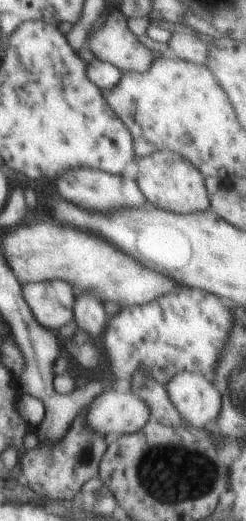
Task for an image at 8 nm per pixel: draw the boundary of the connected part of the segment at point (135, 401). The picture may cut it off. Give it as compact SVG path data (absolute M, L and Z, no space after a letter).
M106 388L101 396L91 402L85 420L91 432L107 438L139 432L150 419L149 414L149 406L131 390L117 392Z

